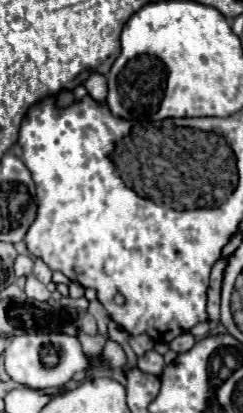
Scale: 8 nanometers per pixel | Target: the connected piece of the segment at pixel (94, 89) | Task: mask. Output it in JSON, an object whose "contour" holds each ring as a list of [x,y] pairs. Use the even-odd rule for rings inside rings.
{"contour":[[[93,73],[87,81],[85,81],[85,87],[87,87],[87,93],[97,99],[97,101],[103,101],[107,97],[107,79],[103,75],[97,75]]]}

